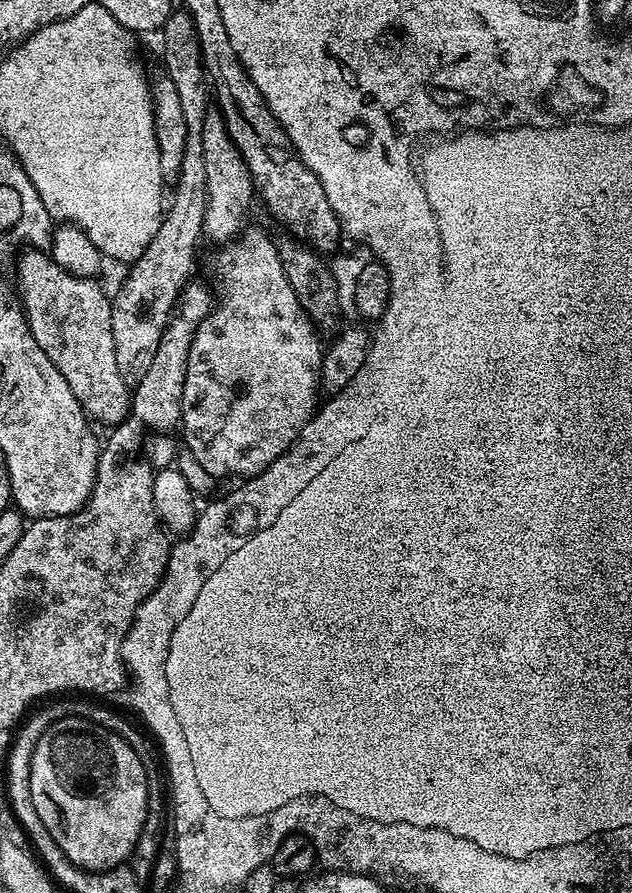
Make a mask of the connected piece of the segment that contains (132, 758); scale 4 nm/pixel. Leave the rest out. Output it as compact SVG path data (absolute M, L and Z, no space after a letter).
M65 714L61 720L53 719L38 738L30 758L30 794L34 810L38 810L42 826L50 830L50 838L58 842L62 854L86 872L106 872L121 867L131 857L146 822L149 783L139 754L117 732L85 720L83 716Z

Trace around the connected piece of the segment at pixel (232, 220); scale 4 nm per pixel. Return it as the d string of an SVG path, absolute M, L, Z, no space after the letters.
M209 107L205 114L202 122L202 150L202 158L206 166L206 190L208 191L203 233L220 240L219 242L230 242L245 227L244 219L247 218L248 211L252 208L252 196L254 200L254 185L248 163L244 161L238 146L232 141L219 107Z

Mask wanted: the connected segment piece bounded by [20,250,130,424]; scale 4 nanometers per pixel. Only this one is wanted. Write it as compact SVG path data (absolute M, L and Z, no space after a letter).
M28 250L20 260L20 280L24 283L22 288L22 307L24 315L28 318L28 325L32 337L46 350L46 358L54 362L61 374L66 378L66 386L74 390L74 398L78 398L85 413L93 421L100 424L120 424L130 416L130 388L126 378L120 373L114 350L112 334L112 304L109 293L104 293L96 285L95 279L87 276L75 276L62 266L52 261L51 255L44 250Z

